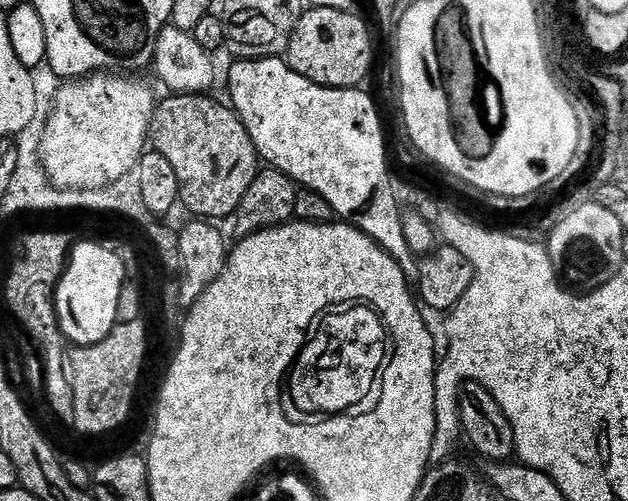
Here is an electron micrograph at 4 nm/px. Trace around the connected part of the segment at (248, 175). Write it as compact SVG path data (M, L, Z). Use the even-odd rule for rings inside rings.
M206 94L165 97L152 109L147 139L174 170L180 183L179 203L185 204L193 217L205 222L220 222L216 220L223 216L235 217L258 171L258 153L243 122L231 107L215 104Z

